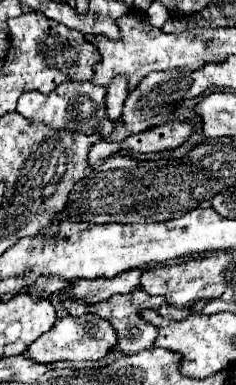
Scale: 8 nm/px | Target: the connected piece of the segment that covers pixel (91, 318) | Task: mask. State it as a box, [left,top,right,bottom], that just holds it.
[26,314,116,362]

